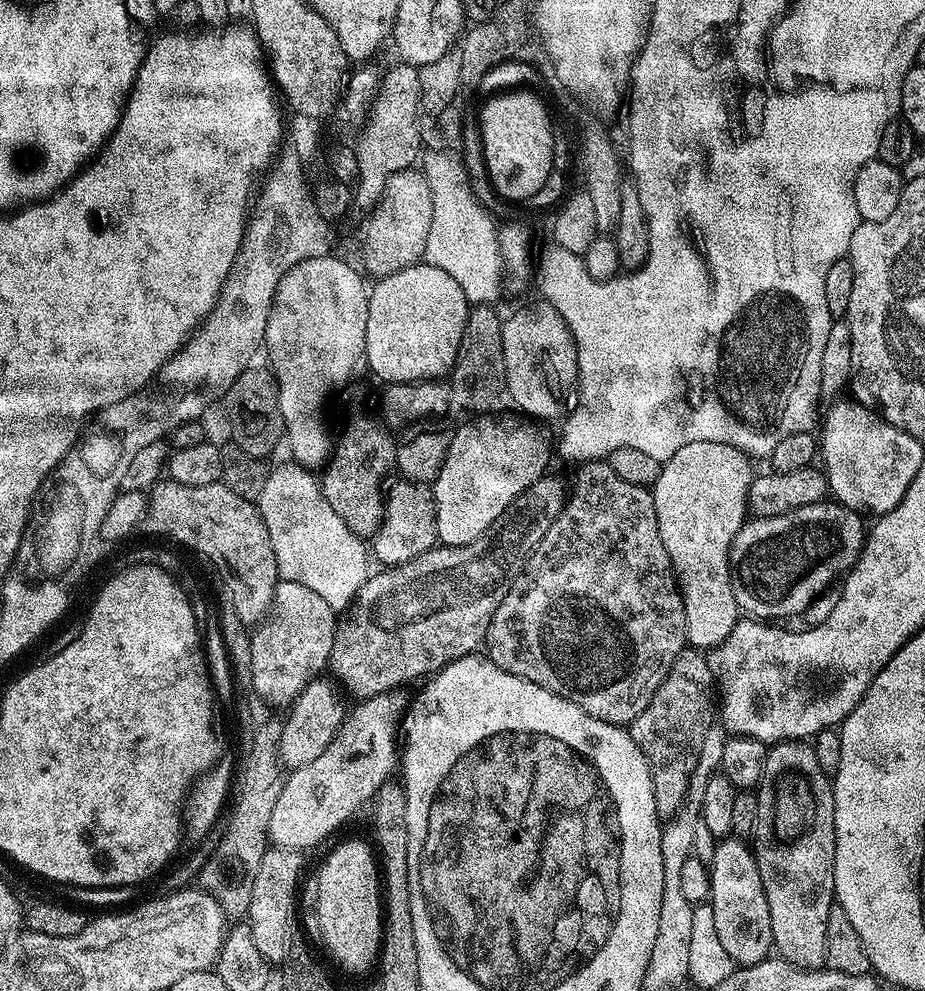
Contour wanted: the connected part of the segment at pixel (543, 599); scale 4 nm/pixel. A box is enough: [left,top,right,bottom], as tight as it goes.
[483,460,688,726]

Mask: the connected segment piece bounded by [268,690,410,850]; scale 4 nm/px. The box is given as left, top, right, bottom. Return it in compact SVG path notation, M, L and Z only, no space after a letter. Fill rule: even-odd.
M393 690L391 692L383 692L377 696L371 696L369 700L361 700L356 706L358 708L354 709L352 712L349 711L345 715L344 722L341 724L340 729L336 731L335 738L330 742L330 746L326 746L326 750L322 750L322 754L318 754L318 758L314 758L314 762L310 762L306 766L301 768L293 768L287 773L287 782L283 793L280 796L280 804L274 805L274 814L272 815L272 822L268 827L268 839L277 848L290 848L293 850L305 850L304 848L312 848L315 844L320 844L324 839L327 838L331 832L336 832L364 803L367 805L369 801L375 797L378 789L385 787L389 782L388 775L392 771L397 771L398 768L398 729L402 724L402 717L405 715L406 709L409 707L410 700L409 697L404 697L405 693L400 690Z

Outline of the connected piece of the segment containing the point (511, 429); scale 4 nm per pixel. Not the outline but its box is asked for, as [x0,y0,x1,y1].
[432,414,550,545]

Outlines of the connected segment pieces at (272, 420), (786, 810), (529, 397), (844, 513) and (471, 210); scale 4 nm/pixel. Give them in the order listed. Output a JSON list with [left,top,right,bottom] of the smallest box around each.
[[222,366,286,458],[754,740,836,968],[502,302,578,422],[728,502,866,622],[422,150,498,305]]

